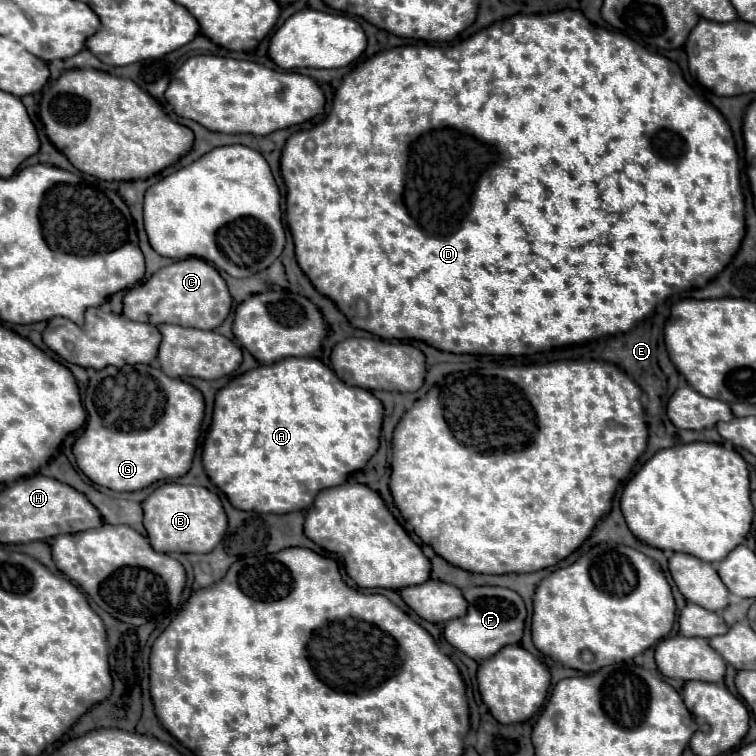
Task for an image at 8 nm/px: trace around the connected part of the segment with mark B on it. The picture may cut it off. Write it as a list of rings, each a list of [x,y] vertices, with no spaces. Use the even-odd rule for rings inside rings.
[[[175,482],[161,484],[143,500],[143,526],[157,552],[211,552],[227,530],[227,516],[217,494],[203,486],[183,486]]]

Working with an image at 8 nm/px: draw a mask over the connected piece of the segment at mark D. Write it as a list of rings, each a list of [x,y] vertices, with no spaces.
[[[561,10],[553,14],[515,14],[501,22],[495,22],[481,32],[462,40],[459,44],[413,44],[397,46],[391,50],[377,52],[369,60],[364,60],[343,78],[335,92],[333,108],[329,116],[309,130],[299,130],[289,136],[287,146],[281,154],[281,176],[287,186],[287,224],[295,242],[295,256],[301,270],[307,274],[315,290],[337,304],[337,308],[347,316],[347,320],[373,336],[385,340],[421,340],[437,350],[453,354],[521,356],[535,354],[544,348],[559,348],[579,344],[607,334],[627,332],[637,320],[643,320],[655,310],[657,304],[673,294],[685,290],[702,288],[731,262],[743,236],[745,236],[745,206],[739,186],[739,164],[731,128],[723,114],[711,103],[695,93],[683,80],[683,74],[675,62],[665,56],[653,54],[637,42],[631,42],[625,34],[599,28],[591,24],[579,10]]]

